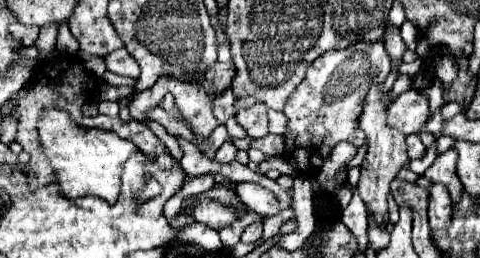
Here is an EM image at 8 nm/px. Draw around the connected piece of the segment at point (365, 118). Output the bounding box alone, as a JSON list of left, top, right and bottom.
[359,83,409,225]

